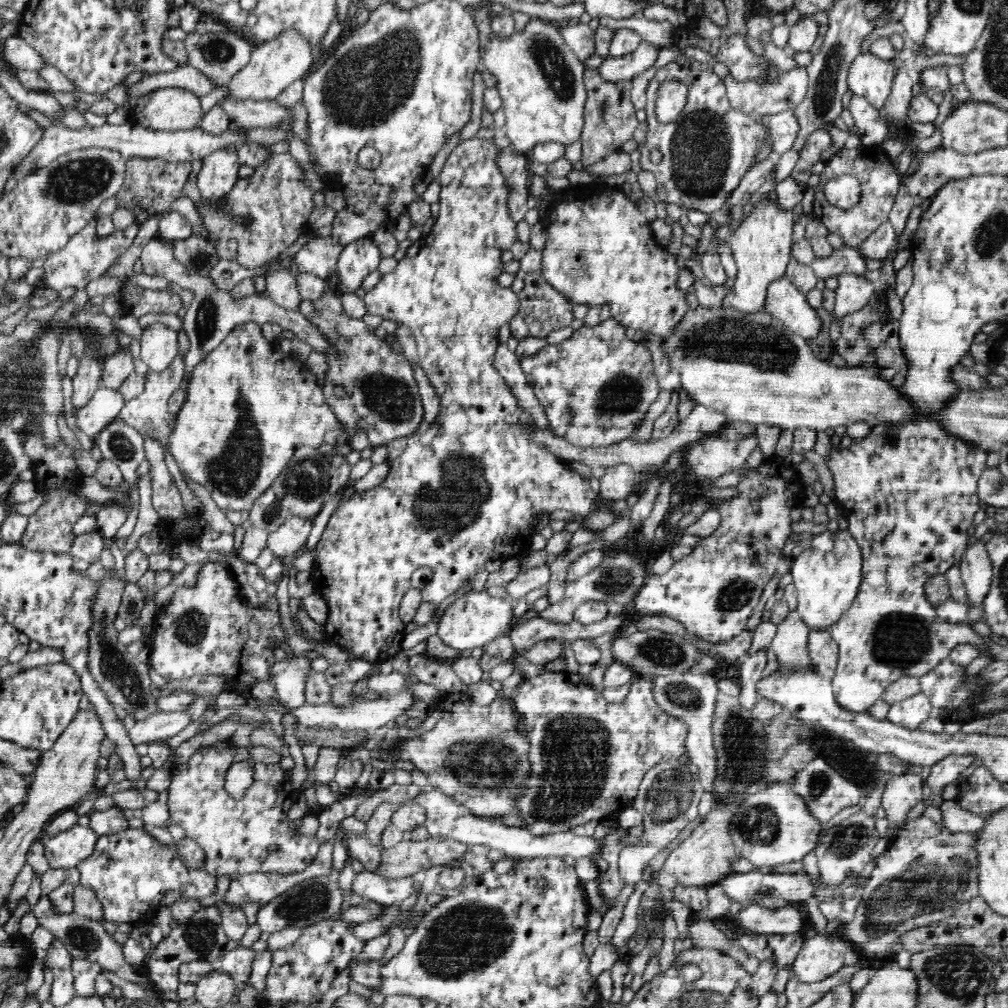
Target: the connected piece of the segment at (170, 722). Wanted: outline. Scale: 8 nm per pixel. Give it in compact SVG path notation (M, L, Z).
M186 710L174 712L156 712L148 718L136 721L128 731L132 744L144 744L150 741L165 740L176 736L190 724Z

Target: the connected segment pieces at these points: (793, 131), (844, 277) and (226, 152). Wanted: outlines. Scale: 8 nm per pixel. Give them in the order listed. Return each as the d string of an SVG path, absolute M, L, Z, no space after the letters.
M792 111L768 117L764 125L769 128L773 155L779 157L793 148L799 131L799 122Z
M847 272L837 276L837 282L836 307L833 316L839 319L862 310L868 304L870 296L874 294L877 287L865 275L848 274Z
M236 145L218 148L202 159L203 166L196 180L196 189L204 200L218 202L230 192L239 179L239 164Z

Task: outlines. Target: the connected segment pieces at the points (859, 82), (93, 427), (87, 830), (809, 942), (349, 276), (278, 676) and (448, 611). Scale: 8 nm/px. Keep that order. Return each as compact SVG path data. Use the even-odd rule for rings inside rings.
M871 53L856 56L848 68L849 90L882 111L892 92L896 76L894 67L892 60L881 60Z
M100 385L94 392L94 396L80 410L76 410L76 420L80 430L93 440L118 417L124 403L120 391Z
M74 824L53 837L44 837L45 857L49 868L66 870L76 867L93 854L99 835L89 826Z
M811 933L802 940L802 948L791 970L797 980L821 982L842 968L848 951L850 945L836 934Z
M358 239L346 246L337 260L339 294L354 293L360 288L363 278L378 268L381 258L374 239Z
M304 656L270 664L268 681L276 689L276 697L285 710L298 708L305 703L306 676L310 672L310 664L311 661Z
M471 592L450 603L442 613L438 623L437 636L449 648L458 651L483 648L492 640L506 634L514 625L512 603L509 598L490 596L488 592Z

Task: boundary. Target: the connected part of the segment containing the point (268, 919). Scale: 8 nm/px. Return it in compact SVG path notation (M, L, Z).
M330 873L330 876L305 880L263 905L256 914L256 923L266 933L278 932L290 926L300 928L312 926L320 920L326 920L328 916L334 916L334 913L338 912L338 908L342 908L342 891L340 890L338 874Z

